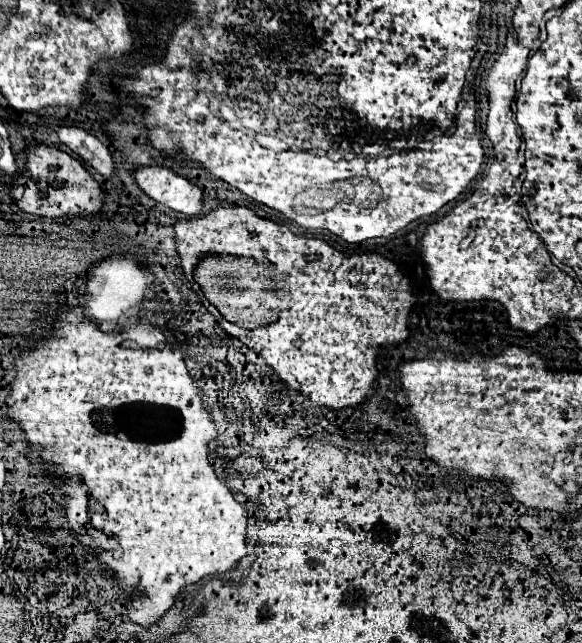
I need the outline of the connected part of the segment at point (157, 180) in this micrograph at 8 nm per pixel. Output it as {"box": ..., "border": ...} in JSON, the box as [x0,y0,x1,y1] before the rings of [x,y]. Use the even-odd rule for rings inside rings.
{"box":[134,166,202,216],"border":[[[148,166],[138,168],[134,172],[134,178],[150,198],[162,202],[168,208],[186,216],[198,216],[202,212],[202,188],[182,174],[176,174],[174,170],[164,166]]]}

